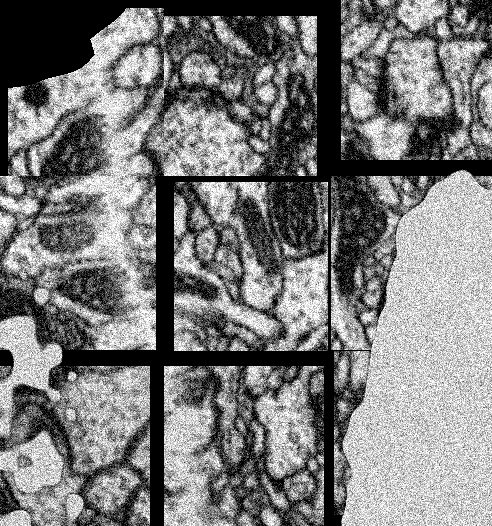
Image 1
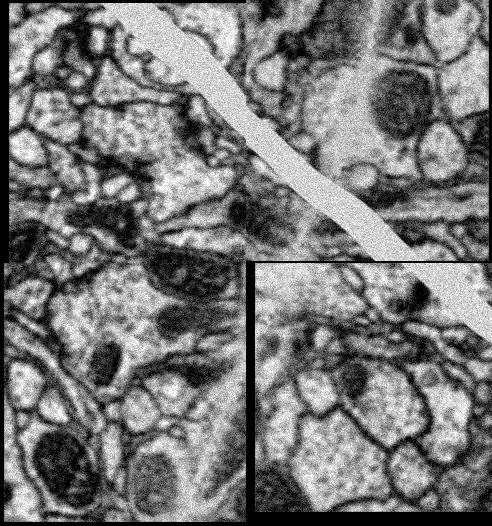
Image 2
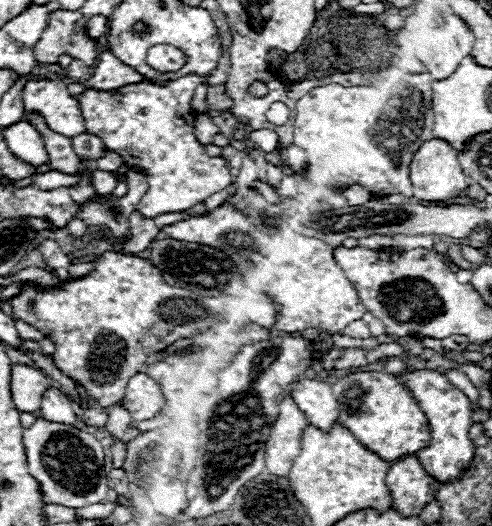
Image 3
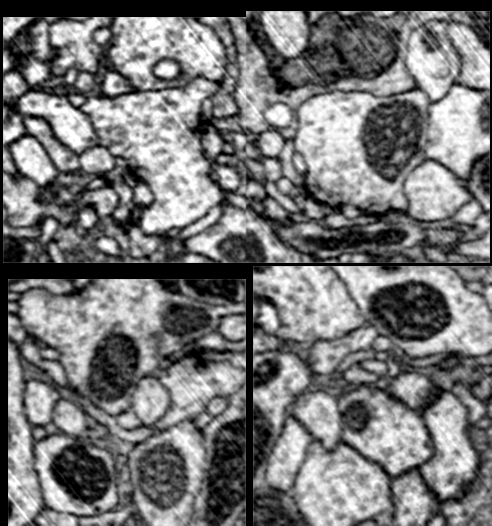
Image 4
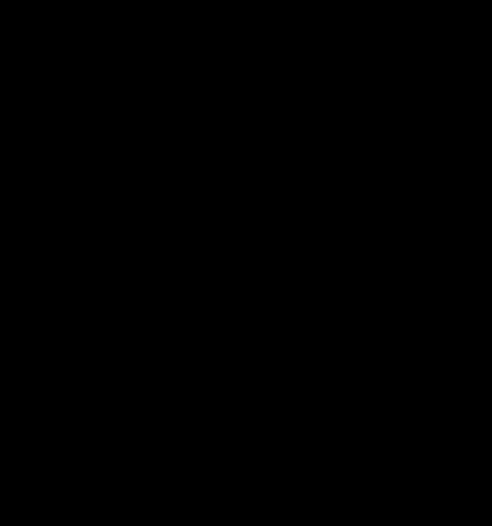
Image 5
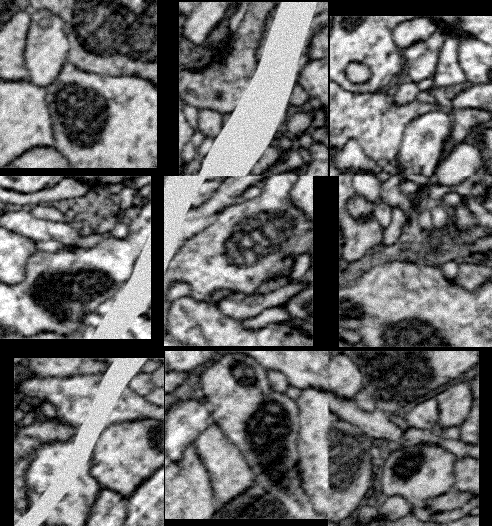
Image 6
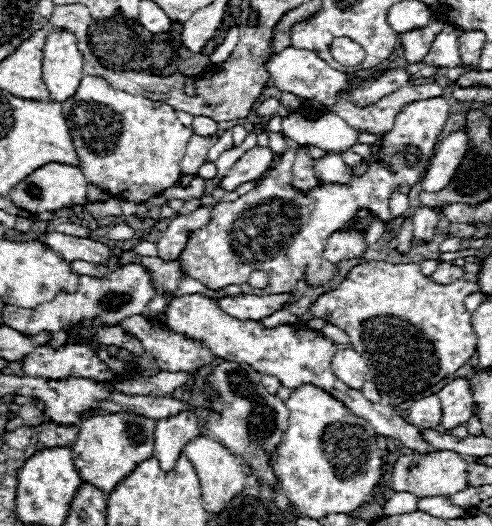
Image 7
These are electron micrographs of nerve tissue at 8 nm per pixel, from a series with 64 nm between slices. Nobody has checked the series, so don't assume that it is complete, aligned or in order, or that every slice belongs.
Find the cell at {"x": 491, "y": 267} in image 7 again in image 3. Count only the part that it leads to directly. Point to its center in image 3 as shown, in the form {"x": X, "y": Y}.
{"x": 4, "y": 329}

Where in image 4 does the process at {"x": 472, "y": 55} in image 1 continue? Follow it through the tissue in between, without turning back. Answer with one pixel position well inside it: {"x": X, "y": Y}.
{"x": 115, "y": 85}

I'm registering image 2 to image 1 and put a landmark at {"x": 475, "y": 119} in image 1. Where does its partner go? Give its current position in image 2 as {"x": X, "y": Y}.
{"x": 178, "y": 89}

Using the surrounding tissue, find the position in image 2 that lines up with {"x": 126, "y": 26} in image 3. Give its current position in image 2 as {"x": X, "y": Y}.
{"x": 125, "y": 41}

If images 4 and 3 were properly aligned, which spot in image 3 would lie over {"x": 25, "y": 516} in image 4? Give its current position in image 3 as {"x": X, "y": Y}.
{"x": 14, "y": 508}

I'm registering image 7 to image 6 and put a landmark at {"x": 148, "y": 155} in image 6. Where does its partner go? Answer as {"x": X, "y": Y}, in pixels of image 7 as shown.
{"x": 166, "y": 169}

